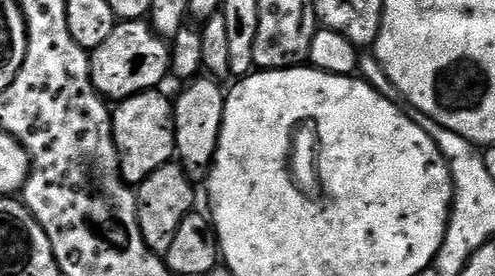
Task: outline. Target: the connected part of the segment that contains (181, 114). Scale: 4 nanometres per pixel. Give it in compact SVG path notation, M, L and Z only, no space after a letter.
M198 76L187 81L181 87L183 90L179 92L178 98L173 99L176 158L192 180L205 179L209 175L210 165L214 162L227 95L224 86L222 90L222 85L223 83L213 76Z

